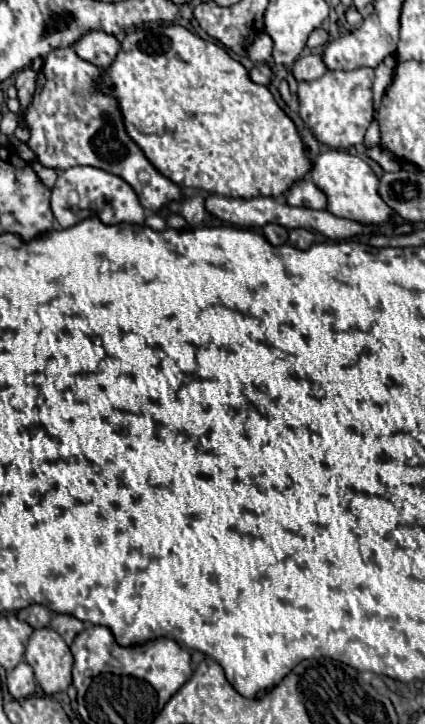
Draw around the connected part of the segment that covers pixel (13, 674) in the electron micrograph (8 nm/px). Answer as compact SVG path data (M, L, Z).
M22 661L20 665L16 665L16 669L12 669L8 673L8 691L14 699L22 699L32 695L36 689L36 681L34 681L34 671L32 667Z

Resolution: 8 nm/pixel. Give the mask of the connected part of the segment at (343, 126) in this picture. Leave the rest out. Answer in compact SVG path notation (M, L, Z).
M358 67L354 71L326 71L316 81L298 83L300 117L304 125L320 143L332 149L350 149L362 145L364 133L374 121L372 85L374 85L372 67Z

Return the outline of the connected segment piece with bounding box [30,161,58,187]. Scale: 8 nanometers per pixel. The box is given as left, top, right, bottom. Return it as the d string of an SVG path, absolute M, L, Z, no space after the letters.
M32 161L30 165L34 167L34 171L38 173L38 177L42 179L42 183L44 183L46 187L52 187L52 185L56 183L56 177L58 177L58 169L48 169L48 167L40 165L40 161Z

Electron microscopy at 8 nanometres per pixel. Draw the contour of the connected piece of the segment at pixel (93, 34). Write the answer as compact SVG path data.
M88 31L74 43L76 55L100 69L108 67L114 61L118 49L120 49L120 43L116 41L116 37L104 31Z

